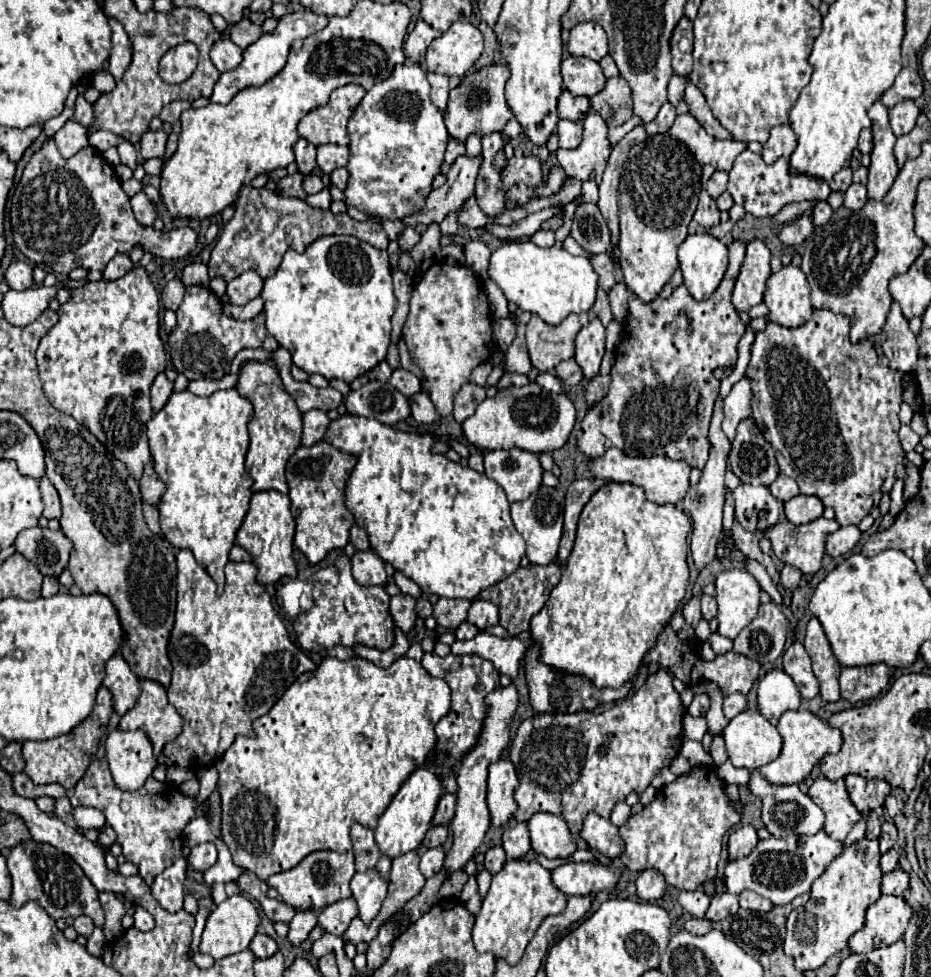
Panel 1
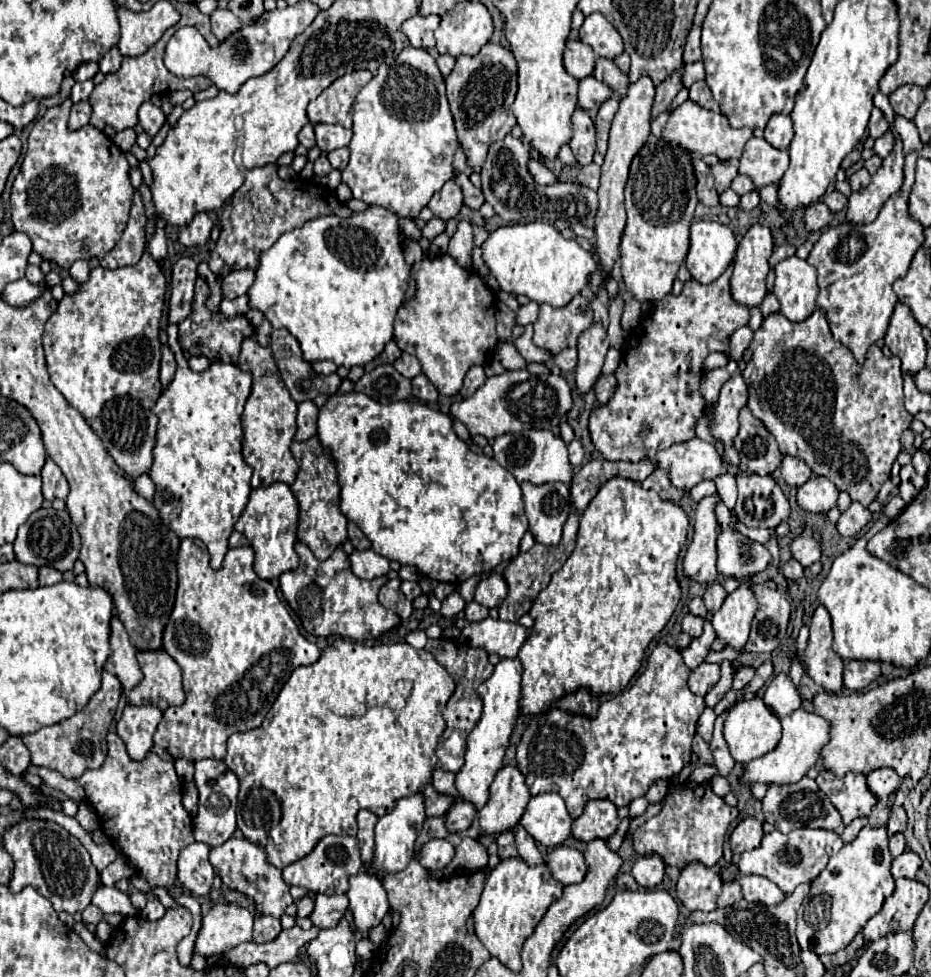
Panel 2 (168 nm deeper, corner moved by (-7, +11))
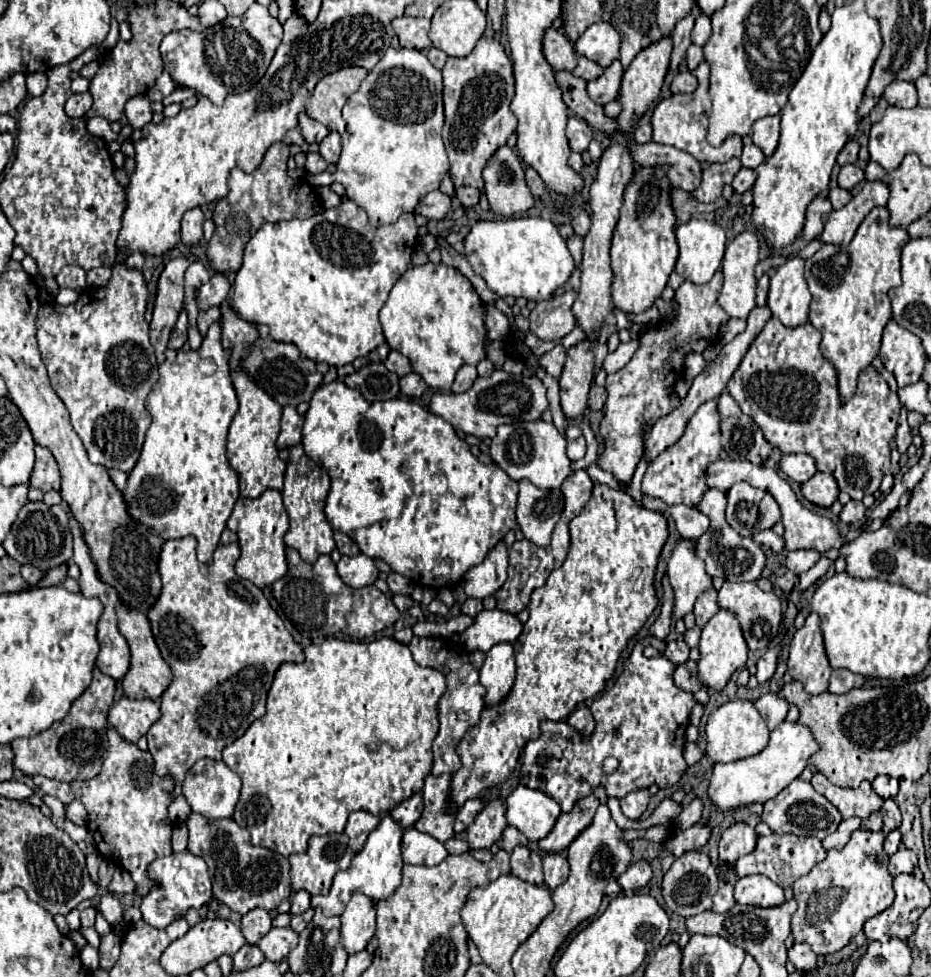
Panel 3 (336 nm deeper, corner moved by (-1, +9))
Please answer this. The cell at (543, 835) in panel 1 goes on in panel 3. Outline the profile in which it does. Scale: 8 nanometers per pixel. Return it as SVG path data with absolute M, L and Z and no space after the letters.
M519 785L507 795L507 821L529 841L545 839L561 813L559 803L543 791Z

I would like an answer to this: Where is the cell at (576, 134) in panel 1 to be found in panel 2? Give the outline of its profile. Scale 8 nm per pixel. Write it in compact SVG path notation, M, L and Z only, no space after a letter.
M575 109L575 113L573 113L573 137L571 137L569 145L571 145L579 165L589 165L593 161L593 153L597 149L595 123L591 121L591 117L585 109Z

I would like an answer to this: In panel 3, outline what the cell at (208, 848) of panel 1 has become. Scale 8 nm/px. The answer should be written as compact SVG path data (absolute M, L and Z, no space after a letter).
M189 851L155 859L149 867L149 877L157 883L157 889L153 889L143 897L139 909L143 913L143 919L157 929L167 927L171 921L181 917L189 907L199 909L211 899L211 879L209 879L207 865L203 859L191 855Z

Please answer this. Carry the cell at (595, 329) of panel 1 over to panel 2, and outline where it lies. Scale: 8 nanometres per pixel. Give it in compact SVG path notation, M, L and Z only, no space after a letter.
M593 323L585 333L581 333L577 341L579 363L575 367L575 387L579 395L585 395L589 389L593 389L595 381L601 375L607 349L609 349L609 339L601 323Z

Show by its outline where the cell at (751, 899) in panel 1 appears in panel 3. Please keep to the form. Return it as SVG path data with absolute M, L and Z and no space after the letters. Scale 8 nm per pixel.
M751 875L741 877L735 883L735 901L743 905L757 905L757 907L775 907L785 901L783 889L775 885L765 875Z

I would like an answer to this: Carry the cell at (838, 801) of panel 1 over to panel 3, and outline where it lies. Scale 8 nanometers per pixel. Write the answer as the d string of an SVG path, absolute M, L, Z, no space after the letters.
M815 773L811 779L811 785L815 791L819 791L827 801L831 801L843 819L849 817L869 817L873 811L881 809L883 799L871 789L869 781L863 781L855 789L843 789L837 785L831 785L823 773Z

